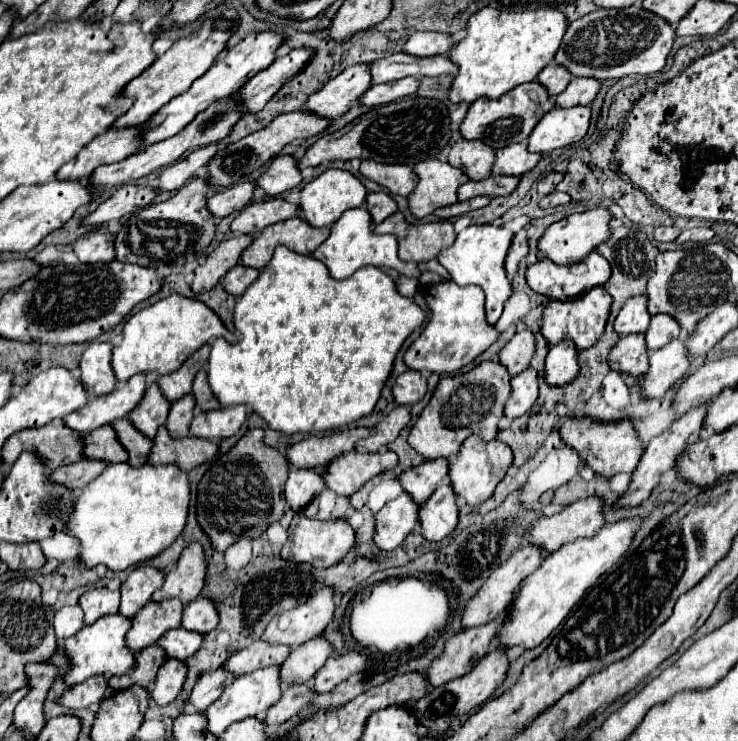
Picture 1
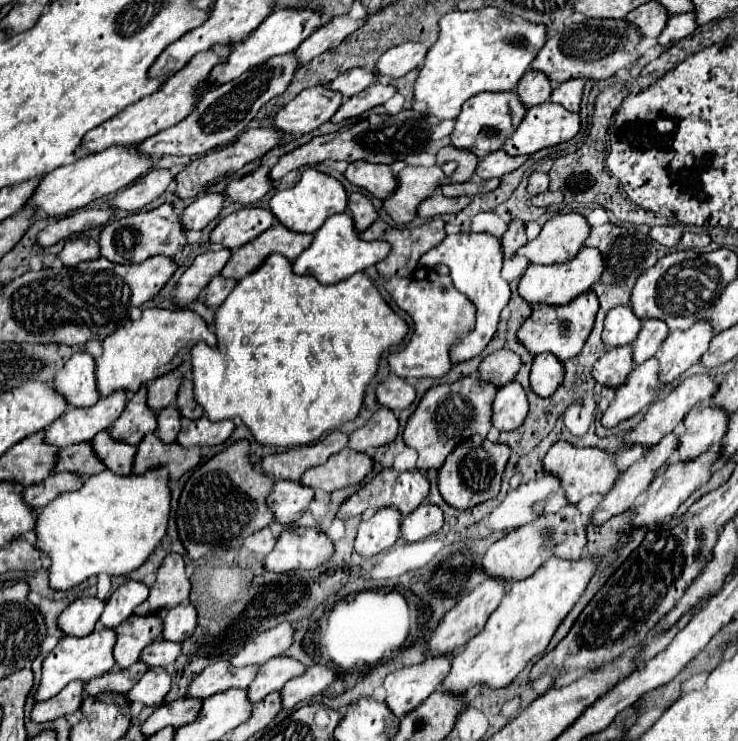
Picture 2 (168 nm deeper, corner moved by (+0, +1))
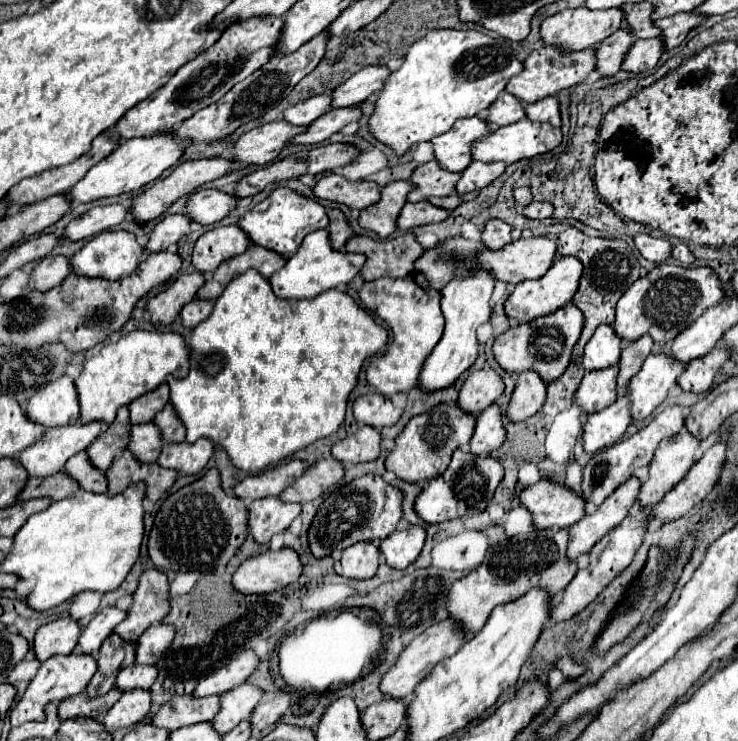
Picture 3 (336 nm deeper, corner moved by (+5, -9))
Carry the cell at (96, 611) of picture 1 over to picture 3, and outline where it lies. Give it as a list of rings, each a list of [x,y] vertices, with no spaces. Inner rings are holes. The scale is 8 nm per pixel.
[[[62,617],[52,623],[46,623],[38,629],[34,637],[34,651],[38,661],[46,661],[52,655],[68,655],[78,645],[78,635],[82,625],[72,617]]]

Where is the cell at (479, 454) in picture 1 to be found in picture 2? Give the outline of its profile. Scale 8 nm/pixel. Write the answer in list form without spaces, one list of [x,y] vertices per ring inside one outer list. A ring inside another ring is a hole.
[[[471,437],[455,447],[451,457],[447,457],[445,465],[439,469],[437,485],[441,497],[455,509],[469,509],[479,503],[485,503],[489,499],[495,499],[501,487],[501,477],[509,459],[509,445],[503,443],[491,443],[481,437]]]

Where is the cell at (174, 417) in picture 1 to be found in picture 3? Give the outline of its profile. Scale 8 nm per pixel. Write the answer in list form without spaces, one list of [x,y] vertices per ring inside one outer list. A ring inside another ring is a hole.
[[[142,423],[132,427],[132,437],[128,443],[128,449],[134,453],[134,457],[142,463],[154,463],[158,461],[158,455],[162,453],[162,435],[158,435],[158,427],[154,423]]]

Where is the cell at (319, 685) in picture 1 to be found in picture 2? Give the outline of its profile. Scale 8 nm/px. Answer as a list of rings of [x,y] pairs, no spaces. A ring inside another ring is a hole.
[[[311,665],[305,669],[303,675],[287,681],[281,687],[281,705],[283,709],[293,709],[297,703],[305,701],[307,697],[323,693],[333,681],[337,673],[331,667],[325,665]]]

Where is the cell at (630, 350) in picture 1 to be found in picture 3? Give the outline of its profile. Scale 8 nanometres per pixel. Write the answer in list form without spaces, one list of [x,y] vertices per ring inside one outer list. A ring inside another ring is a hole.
[[[618,365],[602,371],[588,371],[576,391],[576,403],[582,407],[582,411],[594,413],[614,403],[618,399],[616,377],[618,377]]]

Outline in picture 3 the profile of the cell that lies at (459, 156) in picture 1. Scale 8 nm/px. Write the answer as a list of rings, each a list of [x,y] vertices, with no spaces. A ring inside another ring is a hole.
[[[436,159],[420,165],[410,181],[416,183],[418,187],[408,195],[408,201],[418,203],[418,201],[426,201],[430,197],[446,197],[452,195],[456,191],[456,183],[460,179],[460,173],[452,173],[446,171]]]

